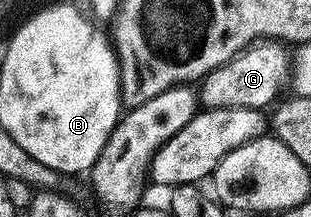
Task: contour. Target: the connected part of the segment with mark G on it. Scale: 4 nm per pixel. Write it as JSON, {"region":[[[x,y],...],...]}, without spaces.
{"region":[[[258,41],[253,46],[246,47],[240,55],[236,55],[234,59],[229,60],[221,67],[216,67],[214,71],[205,76],[199,87],[200,102],[206,108],[268,108],[282,94],[282,92],[280,93],[281,86],[284,83],[286,86],[287,80],[290,78],[291,51],[289,55],[288,50],[290,48],[281,41]]]}

